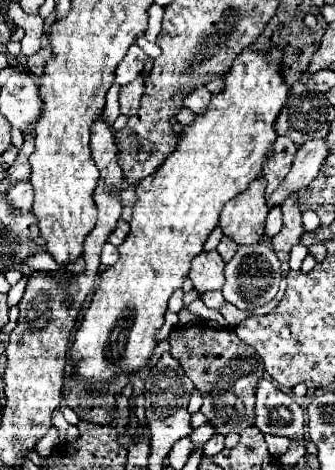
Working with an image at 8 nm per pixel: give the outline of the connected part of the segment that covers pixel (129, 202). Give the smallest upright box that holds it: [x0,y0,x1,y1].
[121,185,135,221]

